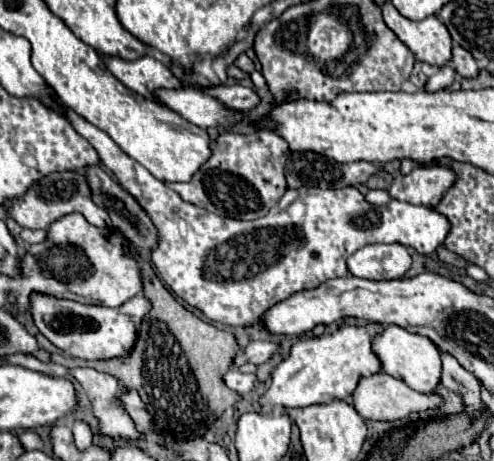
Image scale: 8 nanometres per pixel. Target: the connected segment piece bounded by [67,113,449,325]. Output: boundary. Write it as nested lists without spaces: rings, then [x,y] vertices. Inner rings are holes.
[[[69,113],[69,123],[85,137],[101,157],[101,163],[117,177],[121,187],[125,187],[137,203],[147,211],[151,221],[159,231],[159,245],[151,253],[151,261],[157,267],[159,277],[171,291],[187,301],[191,307],[197,307],[205,317],[211,321],[227,323],[227,325],[255,325],[261,321],[265,309],[273,307],[277,301],[291,297],[303,289],[315,289],[327,279],[347,277],[347,257],[365,247],[369,243],[401,243],[405,247],[413,247],[423,255],[435,253],[439,245],[443,245],[449,233],[449,221],[439,215],[435,209],[425,205],[413,205],[405,201],[391,199],[389,205],[371,205],[359,193],[357,187],[341,187],[341,189],[319,189],[319,187],[299,187],[287,189],[283,199],[259,221],[241,221],[241,219],[227,219],[209,213],[207,209],[195,207],[193,203],[183,201],[173,189],[169,189],[163,181],[155,179],[143,165],[125,157],[121,149],[117,149],[115,141],[89,121],[81,117],[73,117]],[[257,225],[271,227],[275,231],[273,239],[253,239],[257,237]]]

